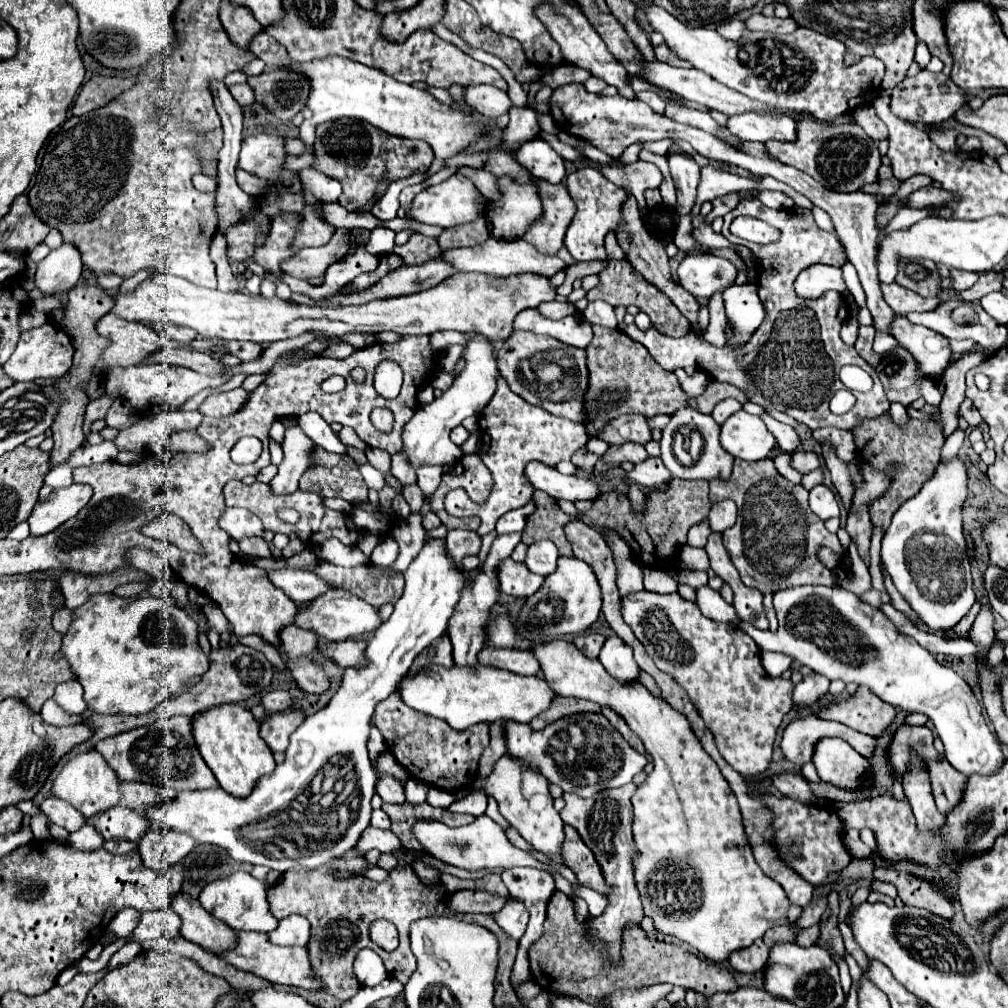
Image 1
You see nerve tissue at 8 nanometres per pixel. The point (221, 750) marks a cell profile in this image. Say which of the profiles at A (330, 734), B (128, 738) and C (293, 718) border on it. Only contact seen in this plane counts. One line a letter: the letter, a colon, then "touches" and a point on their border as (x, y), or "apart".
A: touches (250, 791)
B: touches (201, 754)
C: touches (264, 739)

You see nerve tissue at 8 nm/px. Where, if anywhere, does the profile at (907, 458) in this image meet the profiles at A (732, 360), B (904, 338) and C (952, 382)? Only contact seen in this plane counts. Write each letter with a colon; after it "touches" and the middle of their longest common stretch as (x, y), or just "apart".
A: touches (869, 418)
B: apart
C: touches (943, 428)

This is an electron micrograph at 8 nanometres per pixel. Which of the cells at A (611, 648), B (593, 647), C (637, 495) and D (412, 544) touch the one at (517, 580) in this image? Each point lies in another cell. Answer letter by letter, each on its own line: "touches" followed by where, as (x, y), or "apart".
A: apart
B: apart
C: apart
D: apart

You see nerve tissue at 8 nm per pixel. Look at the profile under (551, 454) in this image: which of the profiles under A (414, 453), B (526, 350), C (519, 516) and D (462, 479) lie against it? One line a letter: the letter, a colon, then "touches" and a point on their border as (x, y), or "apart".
A: touches (492, 396)
B: touches (537, 404)
C: touches (511, 510)
D: touches (469, 496)

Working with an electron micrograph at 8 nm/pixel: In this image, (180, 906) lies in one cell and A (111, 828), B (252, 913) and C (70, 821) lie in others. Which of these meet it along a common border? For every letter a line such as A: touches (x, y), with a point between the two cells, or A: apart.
A: apart
B: touches (214, 916)
C: apart

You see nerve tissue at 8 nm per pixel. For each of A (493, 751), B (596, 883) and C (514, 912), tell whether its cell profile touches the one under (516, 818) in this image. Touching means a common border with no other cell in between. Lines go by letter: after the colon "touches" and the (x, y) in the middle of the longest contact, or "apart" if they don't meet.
A: touches (492, 768)
B: touches (564, 839)
C: apart

